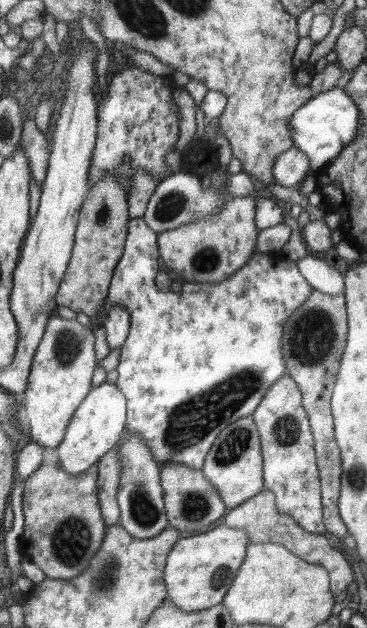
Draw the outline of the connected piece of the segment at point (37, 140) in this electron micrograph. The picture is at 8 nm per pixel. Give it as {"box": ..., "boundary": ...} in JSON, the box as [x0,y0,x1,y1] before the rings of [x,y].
{"box":[20,120,50,187],"boundary":[[[26,120],[22,123],[20,141],[25,150],[25,158],[29,160],[31,176],[37,181],[37,185],[42,187],[50,157],[50,138],[36,126],[33,120]]]}

